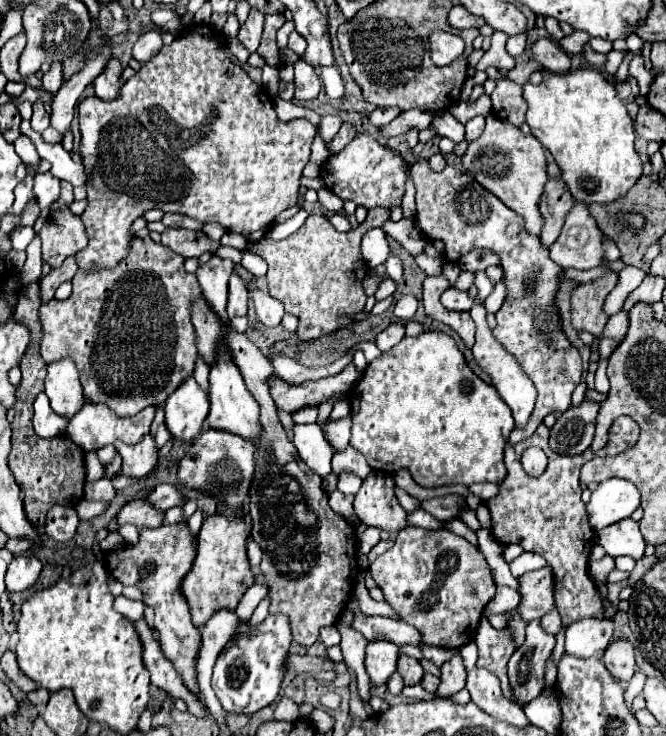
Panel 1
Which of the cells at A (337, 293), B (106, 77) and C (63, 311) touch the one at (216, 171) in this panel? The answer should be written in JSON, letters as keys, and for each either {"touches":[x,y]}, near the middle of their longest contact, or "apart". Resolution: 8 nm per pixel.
{"A":{"touches":[258,241]},"B":{"touches":[110,99]},"C":{"touches":[112,267]}}

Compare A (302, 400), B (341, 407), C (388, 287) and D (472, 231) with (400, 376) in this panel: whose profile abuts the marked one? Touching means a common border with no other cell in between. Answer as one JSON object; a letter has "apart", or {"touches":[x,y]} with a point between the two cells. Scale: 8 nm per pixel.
{"A":{"touches":[355,384]},"B":{"touches":[349,405]},"C":"apart","D":{"touches":[509,436]}}

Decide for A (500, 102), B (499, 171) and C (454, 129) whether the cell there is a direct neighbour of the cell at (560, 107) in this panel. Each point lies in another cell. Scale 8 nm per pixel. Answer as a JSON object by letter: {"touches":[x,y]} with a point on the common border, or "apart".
{"A":{"touches":[525,101]},"B":{"touches":[539,141]},"C":"apart"}

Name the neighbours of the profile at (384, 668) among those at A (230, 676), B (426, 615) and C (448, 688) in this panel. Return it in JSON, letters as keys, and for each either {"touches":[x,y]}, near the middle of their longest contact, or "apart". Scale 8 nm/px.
{"A":"apart","B":"apart","C":"apart"}

